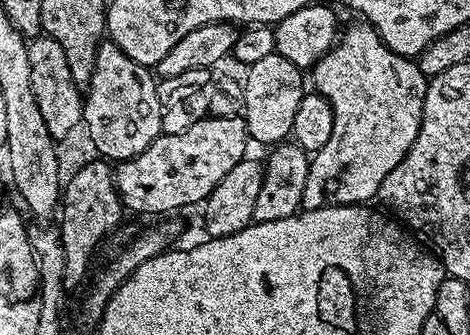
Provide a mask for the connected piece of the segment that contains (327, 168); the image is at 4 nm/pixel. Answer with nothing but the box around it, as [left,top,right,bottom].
[301,22,427,212]

